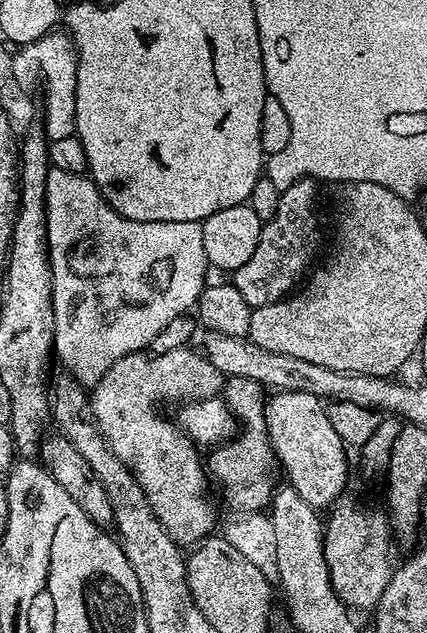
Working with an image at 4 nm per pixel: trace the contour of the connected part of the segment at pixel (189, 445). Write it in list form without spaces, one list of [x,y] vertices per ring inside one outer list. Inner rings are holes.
[[[187,346],[169,350],[166,354],[153,355],[147,351],[126,354],[118,362],[114,362],[110,370],[106,370],[106,374],[90,392],[90,416],[96,429],[104,436],[110,451],[132,472],[138,486],[145,492],[150,510],[170,538],[180,546],[195,546],[213,535],[216,508],[208,497],[209,477],[206,475],[205,461],[196,453],[197,445],[171,419],[163,420],[156,404],[164,404],[167,400],[189,402],[213,399],[223,389],[225,379],[224,373],[218,370],[218,366],[214,366],[214,362],[207,360],[203,352]]]

